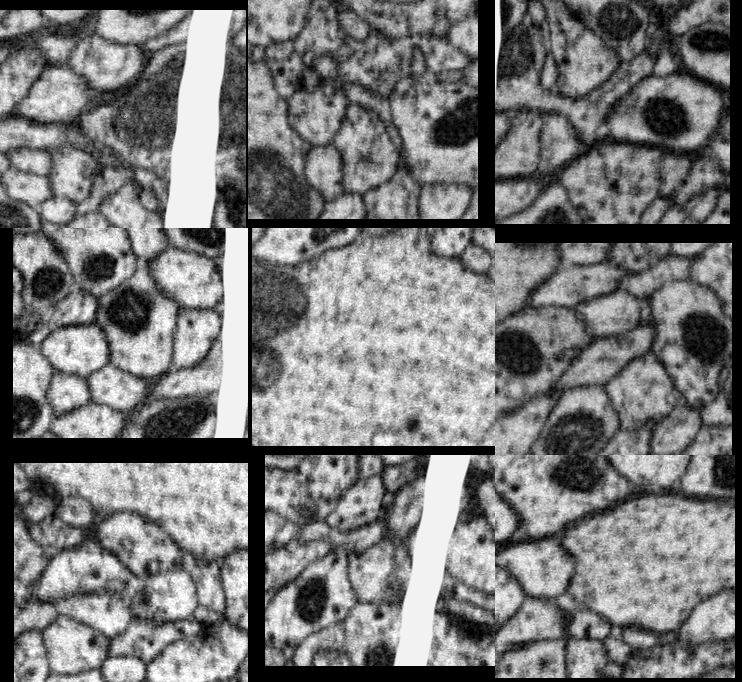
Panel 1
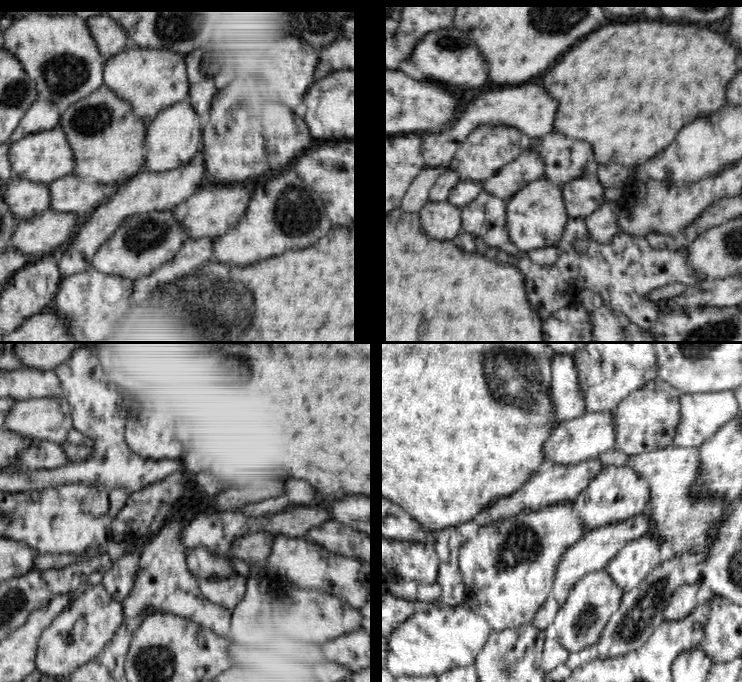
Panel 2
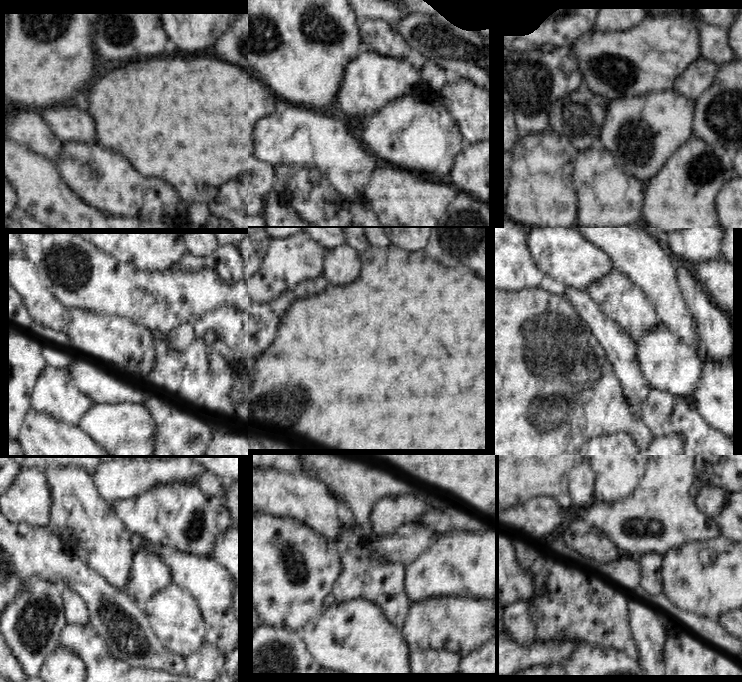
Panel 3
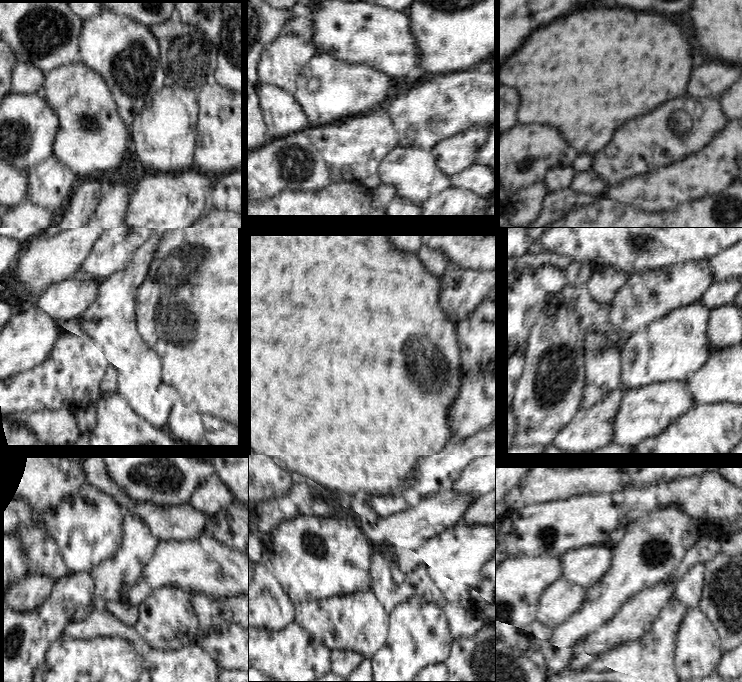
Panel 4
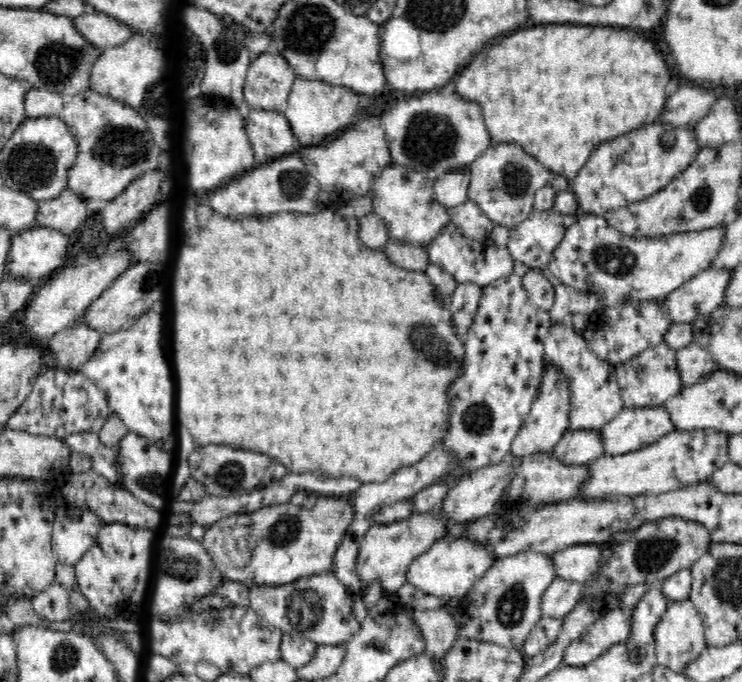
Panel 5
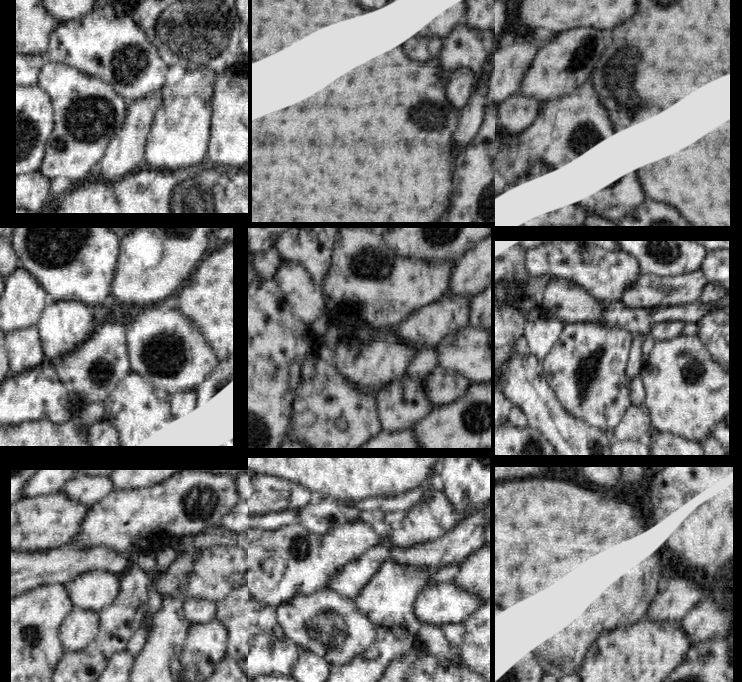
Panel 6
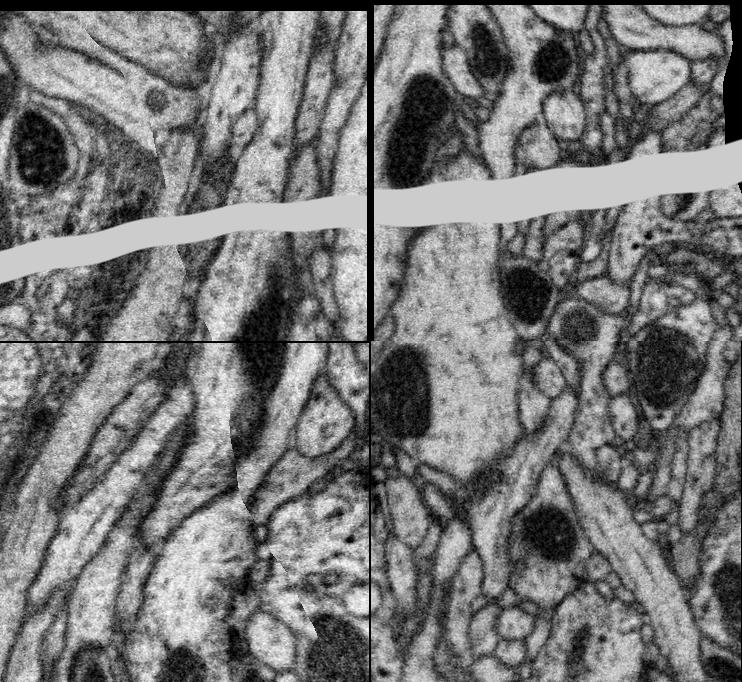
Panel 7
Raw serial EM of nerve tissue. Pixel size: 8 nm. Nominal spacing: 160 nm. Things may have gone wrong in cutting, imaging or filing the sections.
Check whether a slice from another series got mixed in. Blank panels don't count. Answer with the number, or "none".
7

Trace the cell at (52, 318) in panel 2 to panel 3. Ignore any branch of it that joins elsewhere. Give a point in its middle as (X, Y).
(728, 402)

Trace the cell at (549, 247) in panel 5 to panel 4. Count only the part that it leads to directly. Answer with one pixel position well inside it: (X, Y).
(559, 203)

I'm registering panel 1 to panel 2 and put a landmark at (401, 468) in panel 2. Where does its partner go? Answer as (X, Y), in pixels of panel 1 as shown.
(161, 490)

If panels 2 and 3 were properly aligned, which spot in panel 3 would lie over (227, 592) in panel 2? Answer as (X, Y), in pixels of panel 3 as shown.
(543, 611)

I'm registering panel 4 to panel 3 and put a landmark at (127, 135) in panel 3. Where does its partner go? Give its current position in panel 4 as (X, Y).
(668, 79)

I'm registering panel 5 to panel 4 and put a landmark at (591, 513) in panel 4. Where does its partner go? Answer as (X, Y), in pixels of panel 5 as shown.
(601, 505)

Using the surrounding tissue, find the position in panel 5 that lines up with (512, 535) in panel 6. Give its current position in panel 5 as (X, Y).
(523, 86)

